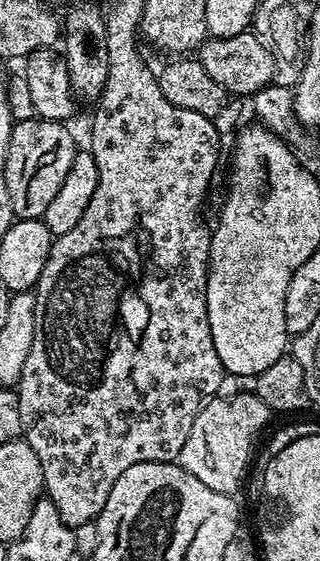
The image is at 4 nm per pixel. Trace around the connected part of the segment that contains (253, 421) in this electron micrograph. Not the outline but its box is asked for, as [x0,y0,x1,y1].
[177,395,272,496]

